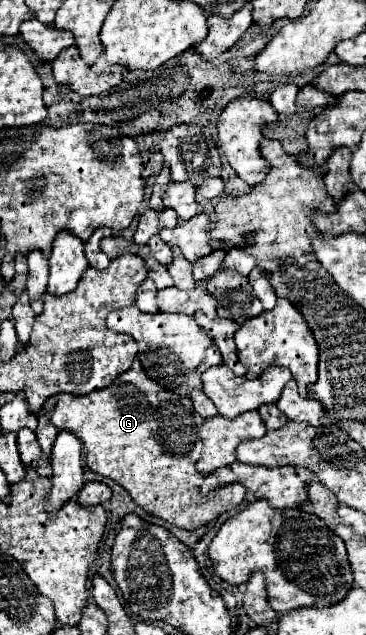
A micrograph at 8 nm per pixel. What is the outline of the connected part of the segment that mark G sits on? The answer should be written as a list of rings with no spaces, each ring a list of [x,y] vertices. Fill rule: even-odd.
[[[139,360],[111,388],[91,392],[89,396],[59,394],[51,422],[81,440],[89,470],[115,480],[147,514],[173,526],[197,530],[245,500],[247,490],[241,484],[229,484],[215,496],[201,494],[203,476],[195,464],[201,456],[199,428],[203,418],[193,410],[191,398],[159,388],[143,372]]]

